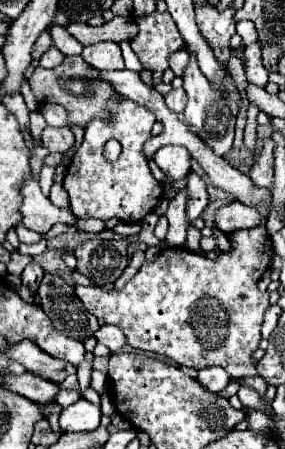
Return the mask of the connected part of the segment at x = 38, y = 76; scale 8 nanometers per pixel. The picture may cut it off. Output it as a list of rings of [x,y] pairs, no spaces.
[[[67,56],[53,70],[37,66],[27,82],[35,94],[37,104],[51,102],[65,106],[69,112],[69,124],[79,124],[79,126],[85,126],[87,120],[91,120],[91,116],[107,116],[105,112],[107,96],[117,96],[109,84],[95,80],[95,70],[81,56]]]

